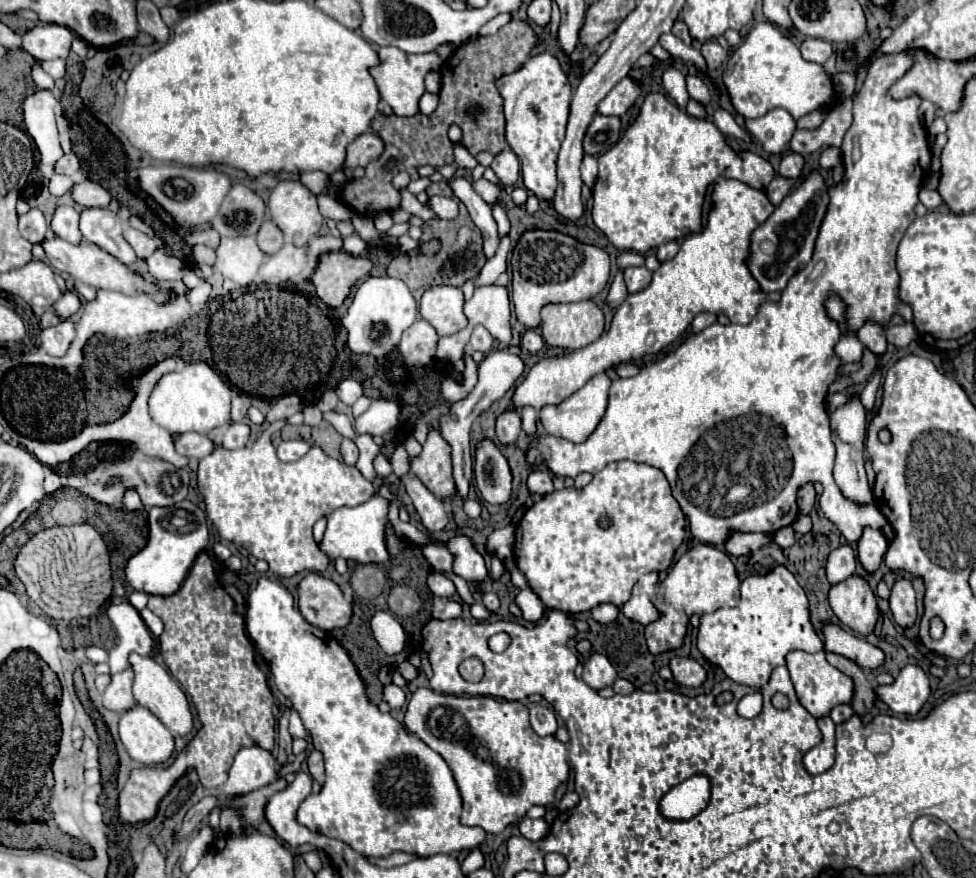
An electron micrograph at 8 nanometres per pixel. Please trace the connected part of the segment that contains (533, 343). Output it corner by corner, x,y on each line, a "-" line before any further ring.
526,329
526,331
524,331
524,335
522,335
522,341
520,341
520,347
522,347
522,351
536,353
536,351
540,351
540,349
542,349
542,345
544,345
544,341
542,341
540,333
536,333
534,329

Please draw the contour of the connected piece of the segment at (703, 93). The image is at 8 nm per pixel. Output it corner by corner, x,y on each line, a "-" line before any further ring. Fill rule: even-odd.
692,75
686,77
686,83
688,83
688,93
690,93
690,97
706,107
706,105
710,103
710,91
708,91
706,83
704,83
700,77
692,77

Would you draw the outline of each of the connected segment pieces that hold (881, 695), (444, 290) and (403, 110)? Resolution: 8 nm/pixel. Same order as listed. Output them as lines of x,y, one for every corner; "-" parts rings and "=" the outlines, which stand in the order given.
906,665
892,685
876,685
874,691
878,699
882,699
894,713
914,715
926,703
930,683
920,667
=
430,287
422,295
420,315
438,331
438,335
448,337
466,327
466,317
462,313
464,297
458,287
=
378,47
376,49
380,63
370,67
370,75
378,85
380,97
384,103
388,103
392,107
392,111
396,115
402,117
410,117
418,111
418,99
424,93
424,77
428,71
436,71
442,67
442,59
432,51
426,55
410,55
400,51
398,47

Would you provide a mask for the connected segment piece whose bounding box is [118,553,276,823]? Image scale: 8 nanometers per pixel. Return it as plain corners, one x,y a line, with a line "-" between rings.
206,553
196,557
180,591
168,597
152,595
148,609
164,623
164,631
158,637
162,659
172,677
190,695
202,727
178,753
172,765
144,765
130,771
130,777
118,797
120,819
126,823
150,821
156,815
160,799
186,769
194,769
206,789
224,785
238,749
248,745
272,749
276,733
276,719
272,715
274,699
268,689
266,675
256,667
254,645
246,635
244,617
236,613
232,597
218,585
212,559

